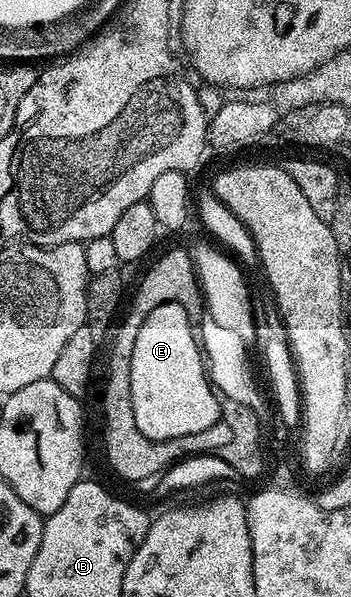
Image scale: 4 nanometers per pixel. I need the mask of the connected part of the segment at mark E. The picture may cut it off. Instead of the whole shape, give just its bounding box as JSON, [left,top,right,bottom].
[130,304,220,441]

